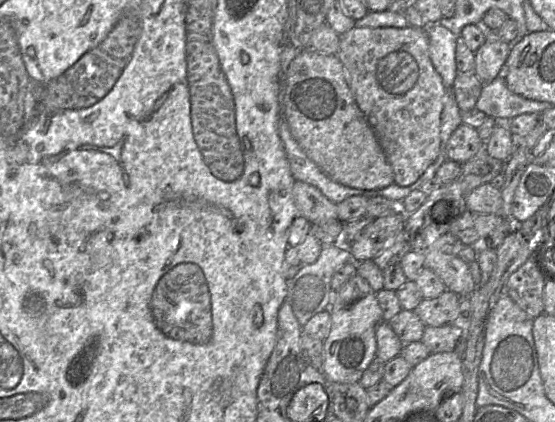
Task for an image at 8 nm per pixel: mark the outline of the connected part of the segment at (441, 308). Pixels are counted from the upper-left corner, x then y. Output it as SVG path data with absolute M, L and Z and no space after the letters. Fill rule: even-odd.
M446 289L436 298L422 299L413 311L426 326L442 326L455 318L460 300L460 295Z

